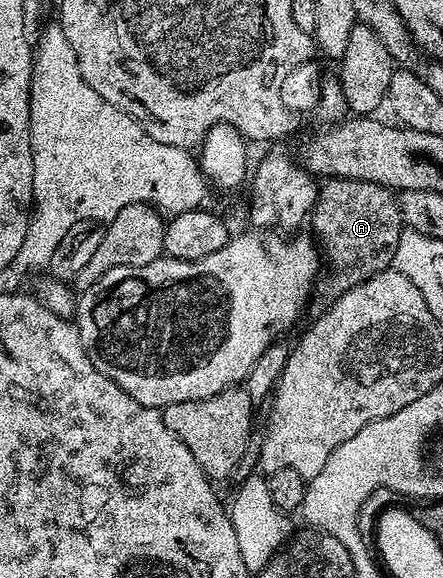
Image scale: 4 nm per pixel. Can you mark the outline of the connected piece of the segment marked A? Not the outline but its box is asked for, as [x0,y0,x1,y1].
[309,177,405,315]

